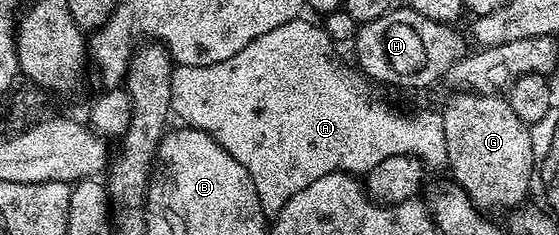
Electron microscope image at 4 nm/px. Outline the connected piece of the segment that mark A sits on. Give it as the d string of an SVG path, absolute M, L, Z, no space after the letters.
M299 17L280 25L276 29L272 29L272 33L264 33L264 37L256 37L256 41L252 41L240 53L236 53L236 57L232 57L228 61L222 61L220 65L210 65L208 67L175 66L172 73L171 112L177 118L179 115L185 126L194 127L197 131L207 131L225 151L232 153L232 157L236 157L236 161L240 161L240 165L244 165L244 169L248 169L248 177L252 177L252 185L256 185L256 193L262 202L262 210L267 213L282 211L287 201L292 197L296 197L296 193L300 193L300 189L312 185L312 181L320 181L325 175L339 173L362 177L365 176L366 172L376 169L376 165L380 165L380 161L385 161L388 157L411 155L419 159L423 167L431 172L445 172L450 166L448 145L444 141L444 125L442 124L441 114L414 115L409 119L408 116L401 115L400 112L393 111L392 108L385 107L384 104L377 103L376 100L369 99L366 95L361 95L350 84L350 79L342 72L341 65L334 60L334 51L336 51L335 44L331 43L325 26L318 24L317 27L316 24L309 23L306 17Z

